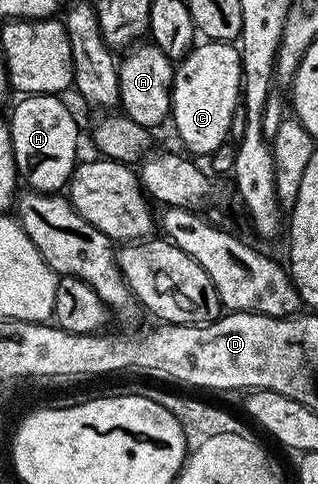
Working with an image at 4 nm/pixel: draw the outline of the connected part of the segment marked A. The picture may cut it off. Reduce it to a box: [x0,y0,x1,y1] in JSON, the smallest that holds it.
[117,42,174,130]

